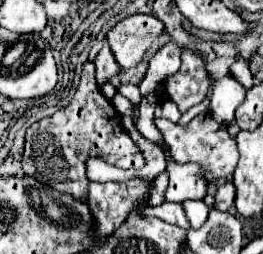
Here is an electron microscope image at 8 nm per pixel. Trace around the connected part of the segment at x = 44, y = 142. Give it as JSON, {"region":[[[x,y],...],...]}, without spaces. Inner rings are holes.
{"region":[[[86,62],[82,68],[82,80],[72,102],[56,114],[34,122],[26,130],[22,170],[26,176],[54,186],[60,192],[68,192],[74,198],[86,200],[88,178],[86,160],[98,156],[118,168],[142,168],[144,158],[130,136],[120,126],[120,114],[114,110],[110,100],[104,98],[94,78],[94,64]]]}

